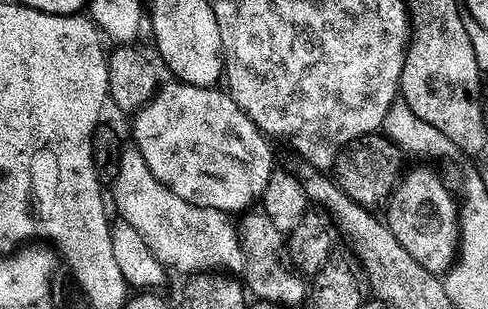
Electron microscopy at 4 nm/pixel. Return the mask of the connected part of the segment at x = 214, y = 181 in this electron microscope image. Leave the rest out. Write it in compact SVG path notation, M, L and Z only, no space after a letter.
M183 83L166 84L157 92L156 98L148 102L132 125L132 137L136 140L135 152L146 163L146 167L163 185L183 201L216 209L220 213L235 215L250 208L263 198L268 185L270 169L260 162L260 152L264 145L262 134L252 120L232 102L231 96L219 88L203 89L197 85Z

